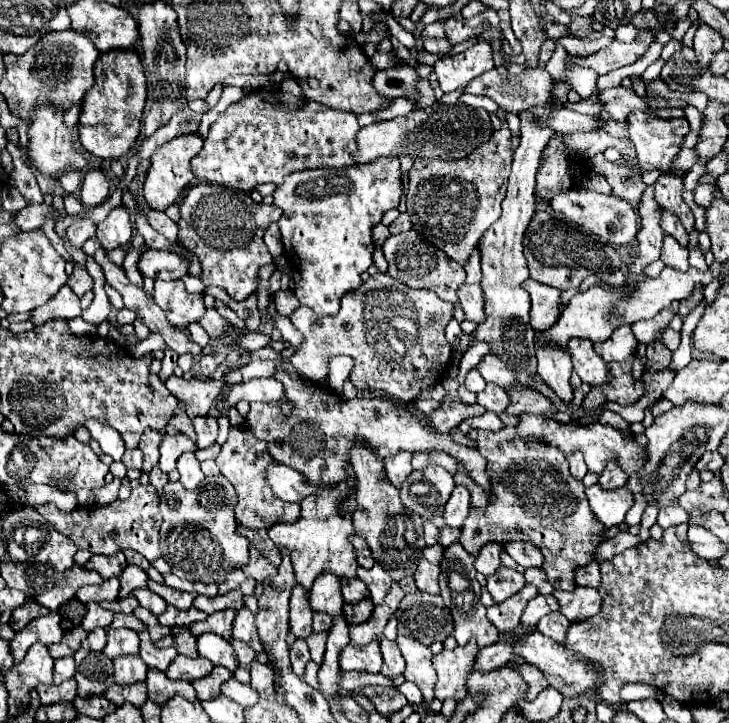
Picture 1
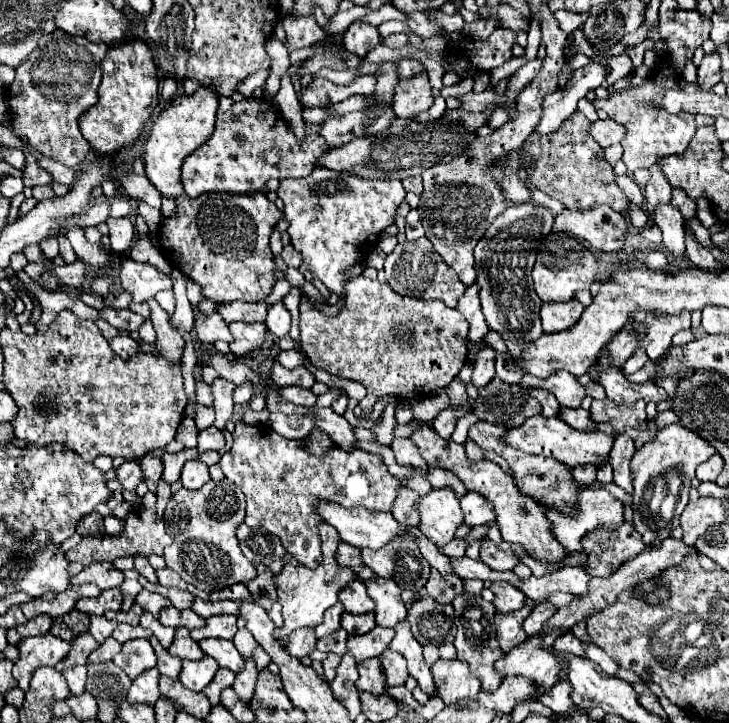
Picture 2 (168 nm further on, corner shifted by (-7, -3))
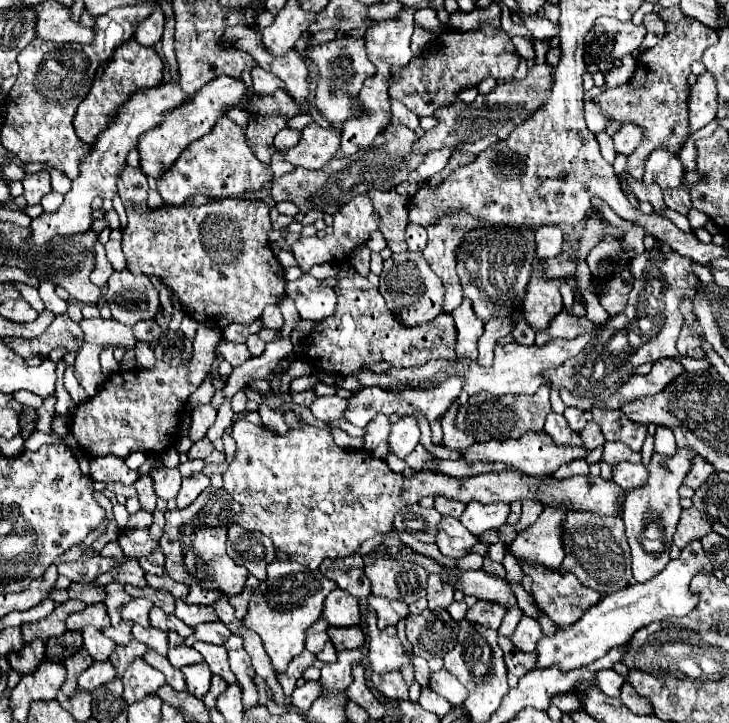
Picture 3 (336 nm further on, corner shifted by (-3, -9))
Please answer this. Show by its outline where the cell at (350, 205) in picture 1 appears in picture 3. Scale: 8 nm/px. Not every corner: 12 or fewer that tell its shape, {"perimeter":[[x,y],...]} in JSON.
{"perimeter":[[367,195],[333,217],[333,233],[291,245],[303,273],[319,263],[343,263],[377,231]]}

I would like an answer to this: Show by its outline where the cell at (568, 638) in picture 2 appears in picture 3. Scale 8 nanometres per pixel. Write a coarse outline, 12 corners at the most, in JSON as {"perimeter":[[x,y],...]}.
{"perimeter":[[615,671],[597,673],[597,687],[607,697],[619,697],[623,677]]}

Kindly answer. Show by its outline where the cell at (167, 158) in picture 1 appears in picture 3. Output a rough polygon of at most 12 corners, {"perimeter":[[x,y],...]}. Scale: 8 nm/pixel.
{"perimeter":[[217,77],[139,139],[143,173],[159,179],[233,107],[301,113],[283,89],[257,95]]}

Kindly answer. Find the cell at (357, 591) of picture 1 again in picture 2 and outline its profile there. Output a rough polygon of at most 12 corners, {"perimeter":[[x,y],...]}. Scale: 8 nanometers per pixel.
{"perimeter":[[355,579],[339,601],[347,613],[371,613],[371,601],[361,579]]}

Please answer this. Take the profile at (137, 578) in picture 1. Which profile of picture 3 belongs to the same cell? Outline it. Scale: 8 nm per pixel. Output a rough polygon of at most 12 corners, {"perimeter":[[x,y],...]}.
{"perimeter":[[119,583],[105,585],[111,625],[121,623],[121,609],[131,601]]}

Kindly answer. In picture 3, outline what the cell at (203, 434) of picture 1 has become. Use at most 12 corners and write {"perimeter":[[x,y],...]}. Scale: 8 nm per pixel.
{"perimeter":[[203,437],[189,449],[189,459],[223,461],[211,441]]}

